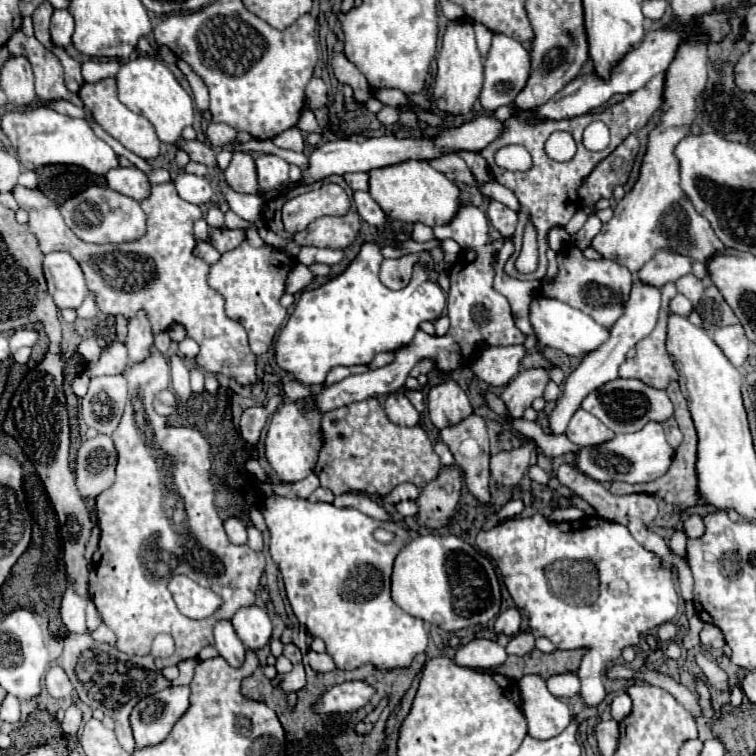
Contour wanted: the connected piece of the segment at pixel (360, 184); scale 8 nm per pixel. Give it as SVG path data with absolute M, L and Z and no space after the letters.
M366 172L344 174L344 180L352 190L368 190L368 186L370 186L370 176Z

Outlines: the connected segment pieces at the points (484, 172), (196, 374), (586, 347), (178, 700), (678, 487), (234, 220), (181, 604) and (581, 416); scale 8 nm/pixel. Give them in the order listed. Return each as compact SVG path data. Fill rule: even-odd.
M460 152L460 156L466 160L466 164L470 166L470 170L474 172L474 176L482 182L486 180L492 180L494 176L490 174L490 168L486 164L486 160L480 156L480 154L470 154L470 152Z
M202 368L190 370L190 384L192 384L192 392L196 392L196 394L204 392L204 370Z
M548 298L532 300L532 304L530 304L530 322L536 330L538 340L544 346L558 348L558 350L566 352L568 356L576 356L576 358L582 358L586 354L596 352L610 338L608 328L594 322L594 318L590 318L588 314L584 314L584 312L564 304L564 302L558 302L558 300L548 300Z
M174 686L142 698L130 714L136 746L142 748L162 742L170 734L174 722L188 710L188 696L188 686Z
M672 380L666 388L666 394L668 398L672 400L674 404L674 418L676 418L676 424L678 428L682 430L684 434L684 442L680 444L680 448L676 450L676 456L668 468L668 472L652 482L646 482L646 484L624 484L624 482L614 482L610 492L612 494L636 494L636 492L644 492L644 494L656 494L660 496L662 500L666 502L672 502L674 506L678 508L692 508L692 506L698 506L702 502L702 496L698 492L698 476L696 476L696 460L698 460L698 434L696 434L696 428L694 428L694 422L692 422L692 416L690 416L690 410L688 410L688 404L686 404L686 398L682 396L680 392L680 386L678 386L678 380Z
M226 212L226 226L230 229L248 229L253 226L254 223L244 222L242 218L238 218L234 212Z
M174 576L168 582L168 590L178 610L192 620L210 618L222 606L222 598L216 592L196 584L186 576Z
M578 408L566 428L566 436L570 442L578 446L594 446L612 438L612 430L608 430L596 416Z

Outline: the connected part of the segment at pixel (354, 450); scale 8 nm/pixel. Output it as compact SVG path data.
M376 398L326 412L322 416L322 434L324 444L314 472L320 478L320 486L334 494L362 492L386 496L402 482L424 488L442 470L426 432L420 426L402 428L390 422Z

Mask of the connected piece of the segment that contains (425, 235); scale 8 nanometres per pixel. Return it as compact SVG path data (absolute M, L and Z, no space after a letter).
M418 222L410 228L410 232L412 232L412 240L414 242L426 242L426 240L432 240L434 238L432 228L428 228L424 224L418 224Z

